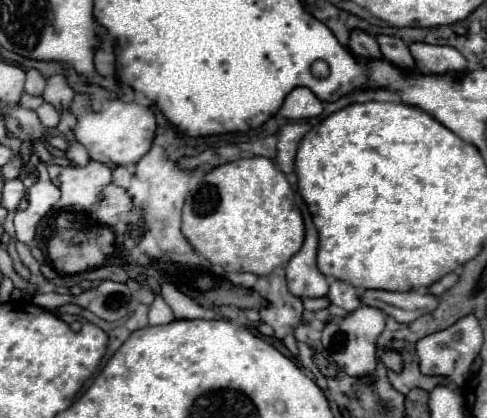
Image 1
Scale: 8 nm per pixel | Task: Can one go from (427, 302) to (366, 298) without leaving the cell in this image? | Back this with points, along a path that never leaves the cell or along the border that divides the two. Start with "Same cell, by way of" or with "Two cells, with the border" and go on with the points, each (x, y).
Same cell, by way of (380, 295)

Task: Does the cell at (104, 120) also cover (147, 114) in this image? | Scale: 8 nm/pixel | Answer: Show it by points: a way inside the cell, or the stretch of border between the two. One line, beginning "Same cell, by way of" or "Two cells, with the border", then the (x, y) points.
Same cell, by way of (125, 123)

